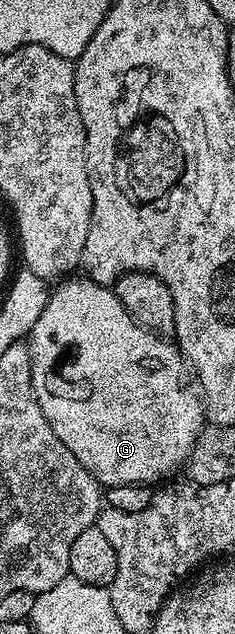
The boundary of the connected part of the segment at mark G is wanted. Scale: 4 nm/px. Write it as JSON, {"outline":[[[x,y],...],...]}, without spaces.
{"outline":[[[72,276],[61,281],[57,285],[61,286],[57,290],[55,287],[49,293],[46,308],[42,308],[42,316],[38,316],[38,324],[34,324],[30,335],[28,350],[32,353],[32,387],[34,396],[38,400],[38,408],[42,408],[42,416],[46,416],[50,428],[54,428],[54,436],[58,436],[58,440],[62,440],[62,444],[66,444],[66,448],[70,448],[70,452],[74,452],[74,456],[78,456],[78,464],[82,464],[82,468],[89,470],[101,487],[138,484],[139,482],[159,483],[164,480],[159,480],[159,478],[174,473],[179,466],[181,469],[187,463],[188,453],[194,448],[201,430],[206,425],[204,408],[197,391],[195,389],[192,389],[193,391],[184,390],[184,370],[186,374],[184,355],[167,337],[153,334],[151,330],[139,326],[126,312],[126,308],[122,308],[115,289],[100,286],[87,276],[76,277]]]}

